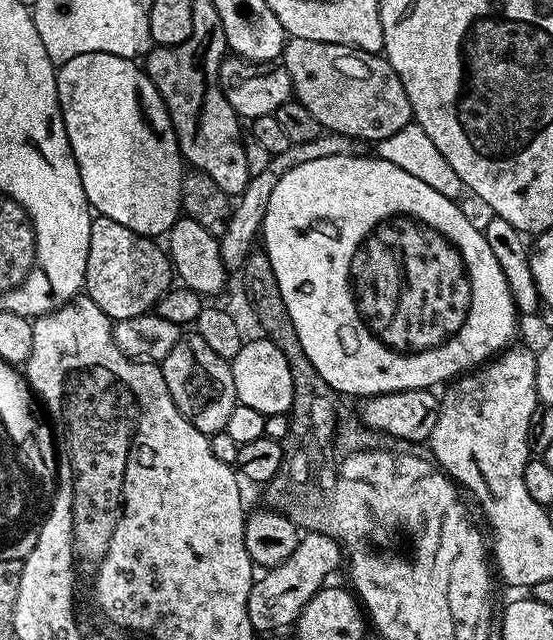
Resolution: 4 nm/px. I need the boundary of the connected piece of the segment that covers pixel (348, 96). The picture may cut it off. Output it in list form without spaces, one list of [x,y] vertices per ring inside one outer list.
[[[290,37],[282,50],[281,64],[285,65],[292,79],[294,97],[318,119],[323,130],[347,139],[377,143],[396,135],[400,127],[411,124],[414,112],[408,103],[408,91],[400,83],[400,75],[387,63],[385,56],[366,53],[363,49],[353,49],[336,43],[320,43],[316,39]]]

